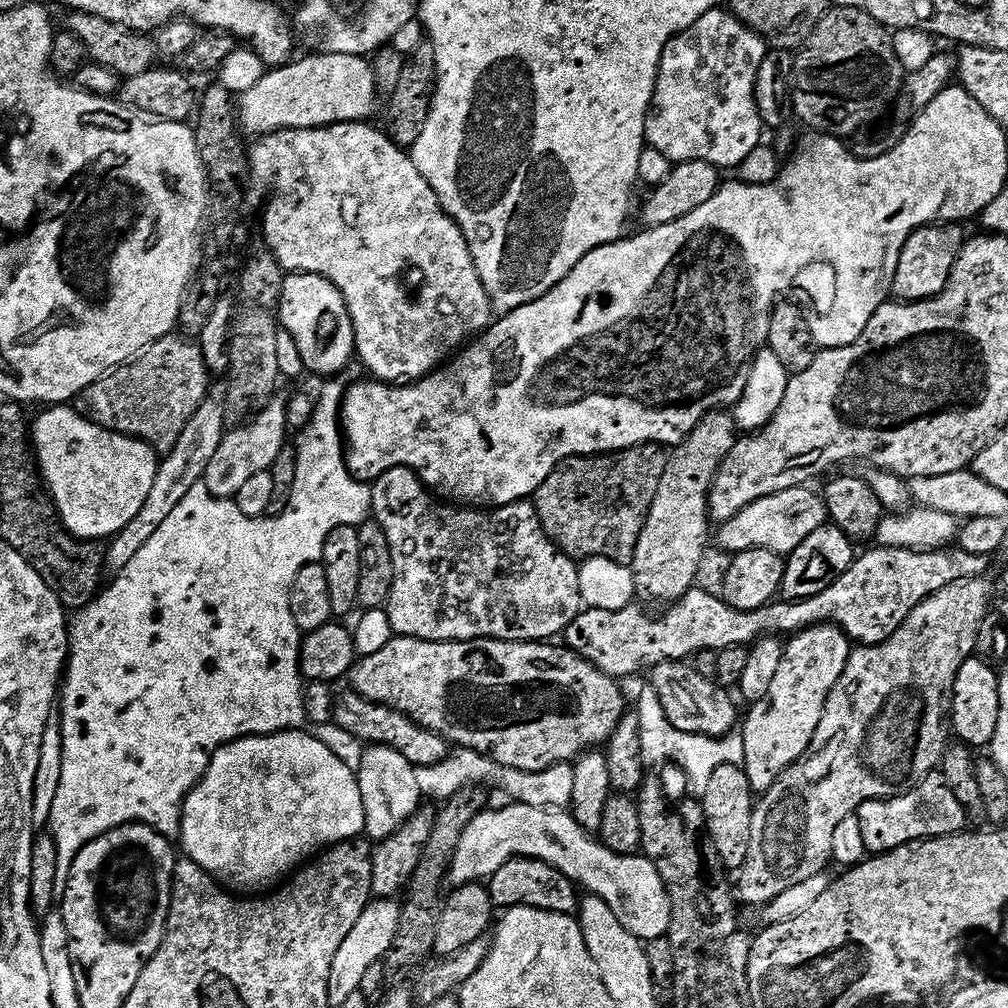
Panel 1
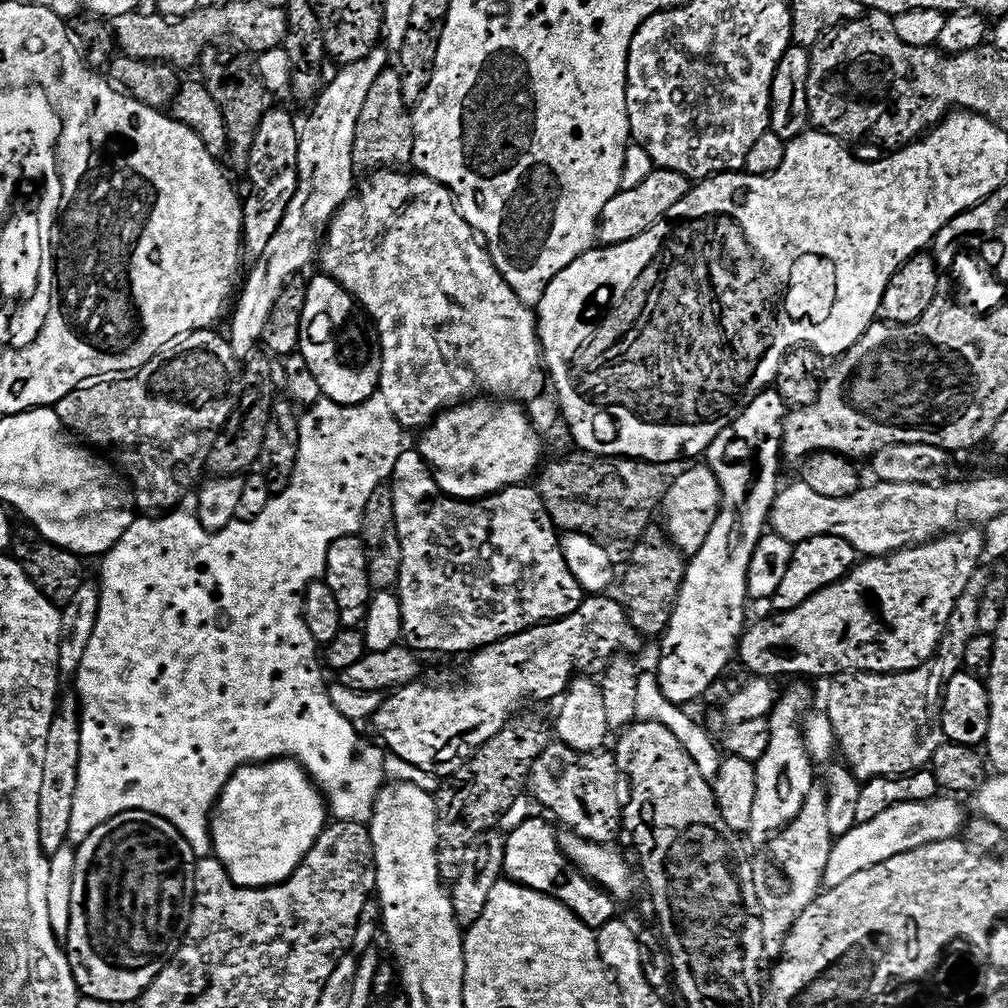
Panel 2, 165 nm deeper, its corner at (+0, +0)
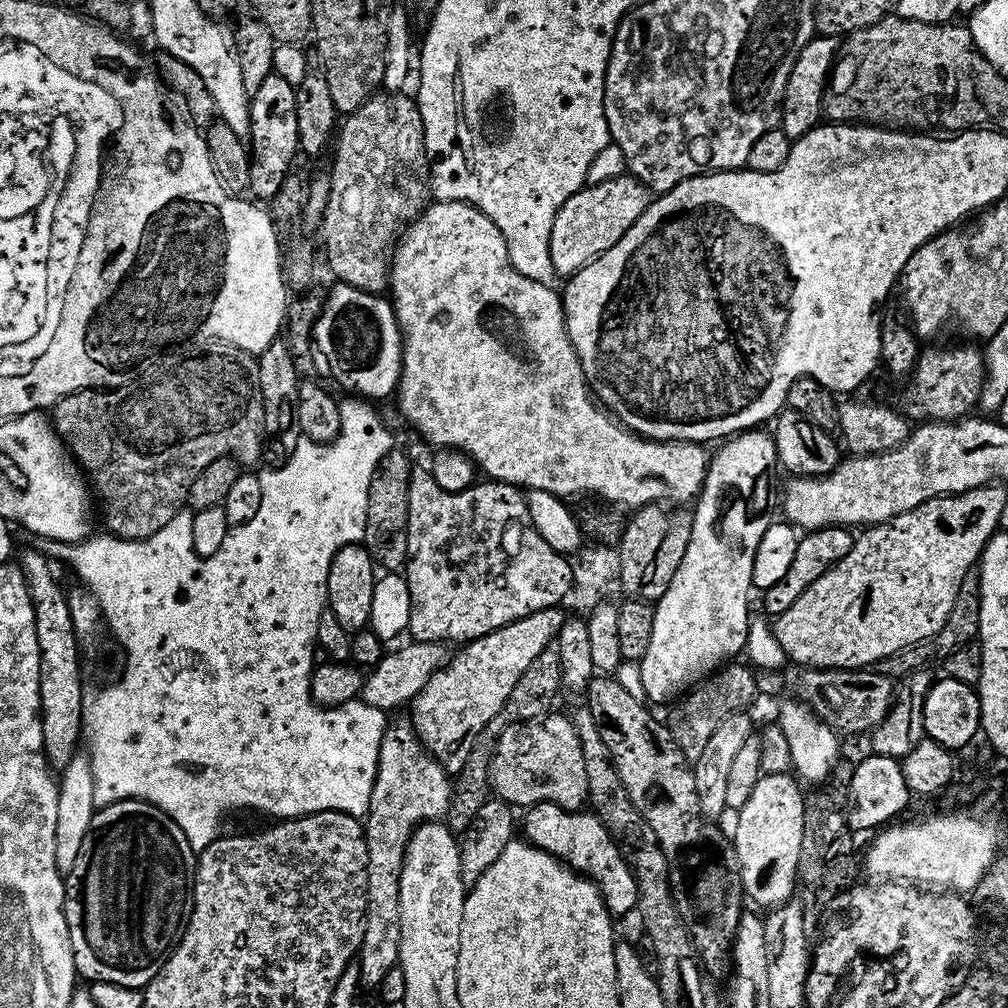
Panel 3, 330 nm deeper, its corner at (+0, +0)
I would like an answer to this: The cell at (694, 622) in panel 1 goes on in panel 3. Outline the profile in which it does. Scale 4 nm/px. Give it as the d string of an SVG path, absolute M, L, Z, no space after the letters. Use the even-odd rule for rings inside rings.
M547 608L533 616L527 616L525 620L514 622L502 630L491 632L480 640L471 641L465 647L468 649L457 660L455 657L451 663L441 668L434 678L430 678L430 682L424 689L416 695L416 699L410 705L411 722L429 754L442 765L445 772L459 774L468 767L468 760L487 730L488 723L504 709L510 694L514 694L514 686L518 686L518 682L526 674L526 670L530 670L530 666L534 666L534 658L538 658L538 654L553 647L560 631L564 629L565 619L565 613L560 608Z

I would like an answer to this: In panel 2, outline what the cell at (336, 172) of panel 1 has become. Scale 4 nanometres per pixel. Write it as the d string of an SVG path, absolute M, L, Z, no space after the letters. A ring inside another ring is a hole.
M379 170L373 171L367 178L368 185L364 189L361 187L358 194L353 195L351 200L347 200L332 220L332 225L328 227L326 243L318 253L318 264L321 264L323 275L332 277L355 298L357 305L361 309L368 311L367 319L374 325L376 333L380 335L380 353L382 354L382 370L380 371L380 387L378 394L386 398L386 406L390 406L390 414L399 422L400 427L405 430L417 428L417 430L427 427L448 407L455 407L461 402L466 402L475 398L489 396L501 398L518 404L527 404L529 420L537 433L552 431L556 424L559 425L560 415L557 403L550 399L539 398L545 384L546 372L543 367L543 349L540 347L540 337L538 335L538 316L529 305L524 304L514 290L498 274L494 262L490 258L487 247L482 243L481 237L466 222L466 218L460 213L456 206L456 201L450 189L434 182L428 176L413 174L408 170ZM395 208L404 208L404 213L392 224L392 211Z

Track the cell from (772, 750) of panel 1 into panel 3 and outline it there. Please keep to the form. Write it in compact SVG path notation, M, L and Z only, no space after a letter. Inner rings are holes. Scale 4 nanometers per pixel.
M791 775L760 777L750 802L739 809L740 825L734 835L736 857L740 863L740 873L744 883L747 899L752 900L760 908L775 910L783 908L798 892L798 877L800 874L800 855L802 854L802 830L804 829L804 802L805 793L800 793L801 785Z

